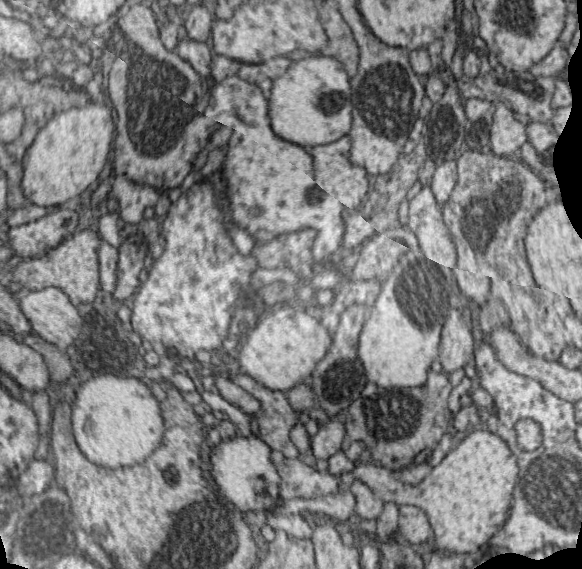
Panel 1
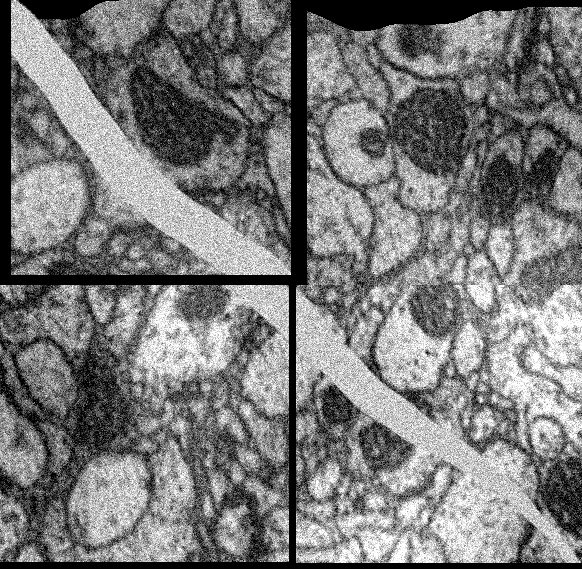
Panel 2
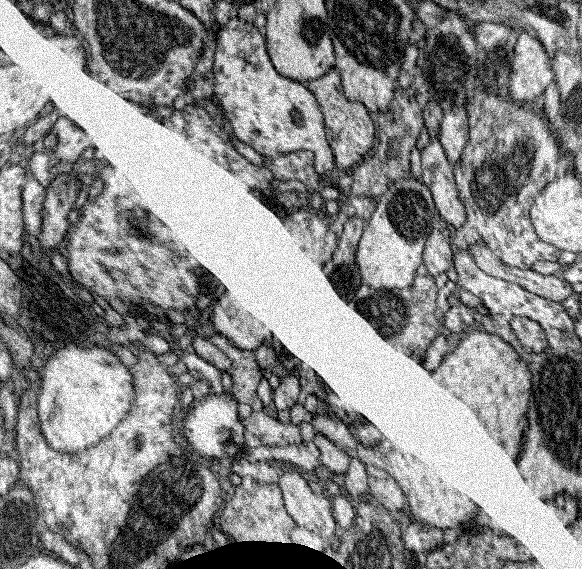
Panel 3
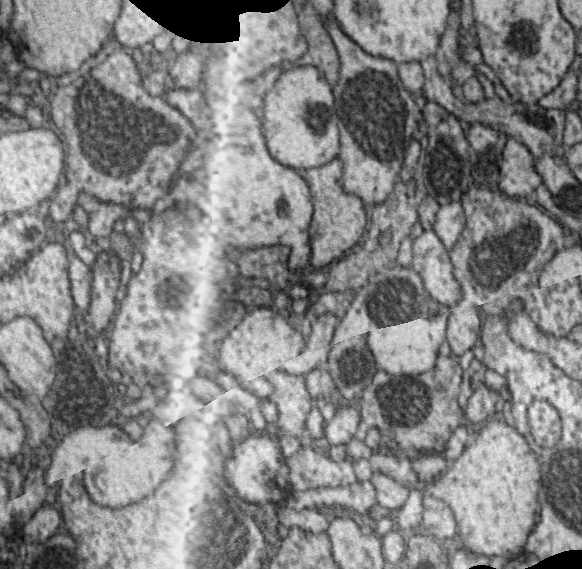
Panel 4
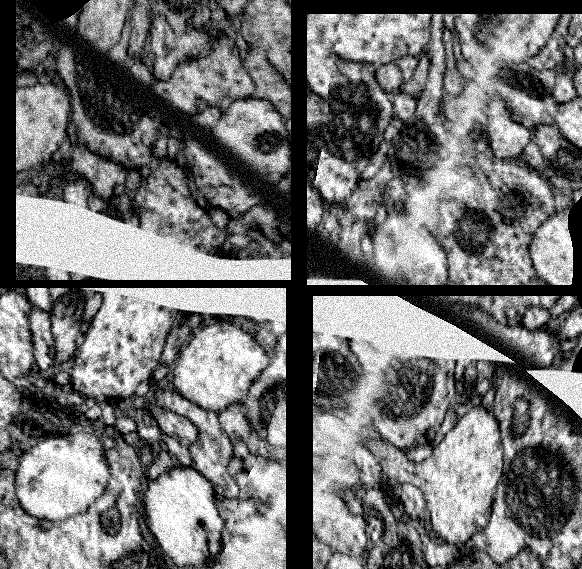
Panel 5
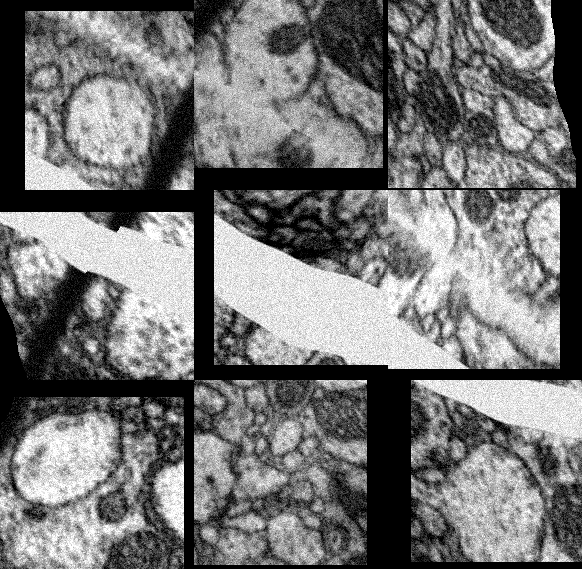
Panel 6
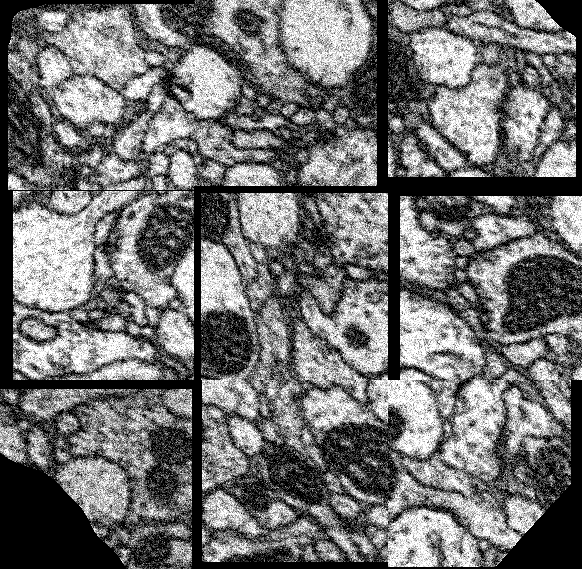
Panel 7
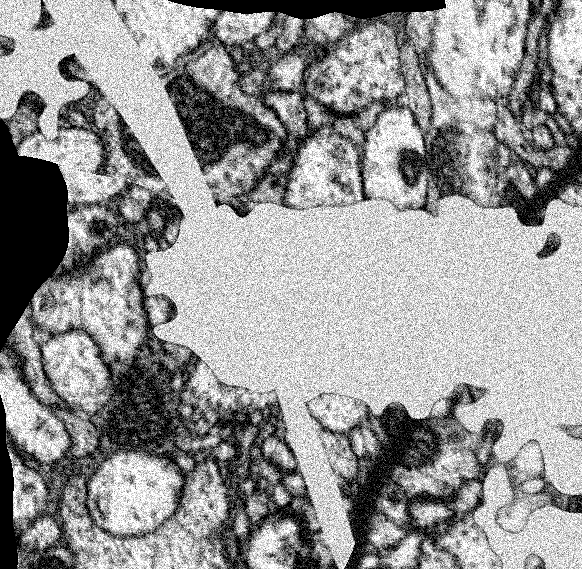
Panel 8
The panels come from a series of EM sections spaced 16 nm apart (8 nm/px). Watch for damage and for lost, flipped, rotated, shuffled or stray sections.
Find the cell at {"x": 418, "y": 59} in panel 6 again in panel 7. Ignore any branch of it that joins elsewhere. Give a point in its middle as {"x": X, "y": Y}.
{"x": 344, "y": 506}

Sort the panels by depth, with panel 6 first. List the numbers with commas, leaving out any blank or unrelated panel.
6, 5, 7, 1, 3, 4, 8, 2

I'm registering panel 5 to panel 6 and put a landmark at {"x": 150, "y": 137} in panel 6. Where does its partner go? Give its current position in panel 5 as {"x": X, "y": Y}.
{"x": 67, "y": 121}

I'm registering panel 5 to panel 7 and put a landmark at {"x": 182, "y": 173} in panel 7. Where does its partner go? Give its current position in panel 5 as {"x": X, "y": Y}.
{"x": 324, "y": 432}

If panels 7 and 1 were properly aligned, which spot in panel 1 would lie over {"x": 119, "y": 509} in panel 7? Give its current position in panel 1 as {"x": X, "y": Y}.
{"x": 554, "y": 213}

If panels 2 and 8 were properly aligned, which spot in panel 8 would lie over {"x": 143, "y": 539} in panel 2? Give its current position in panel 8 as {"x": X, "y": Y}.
{"x": 165, "y": 543}

